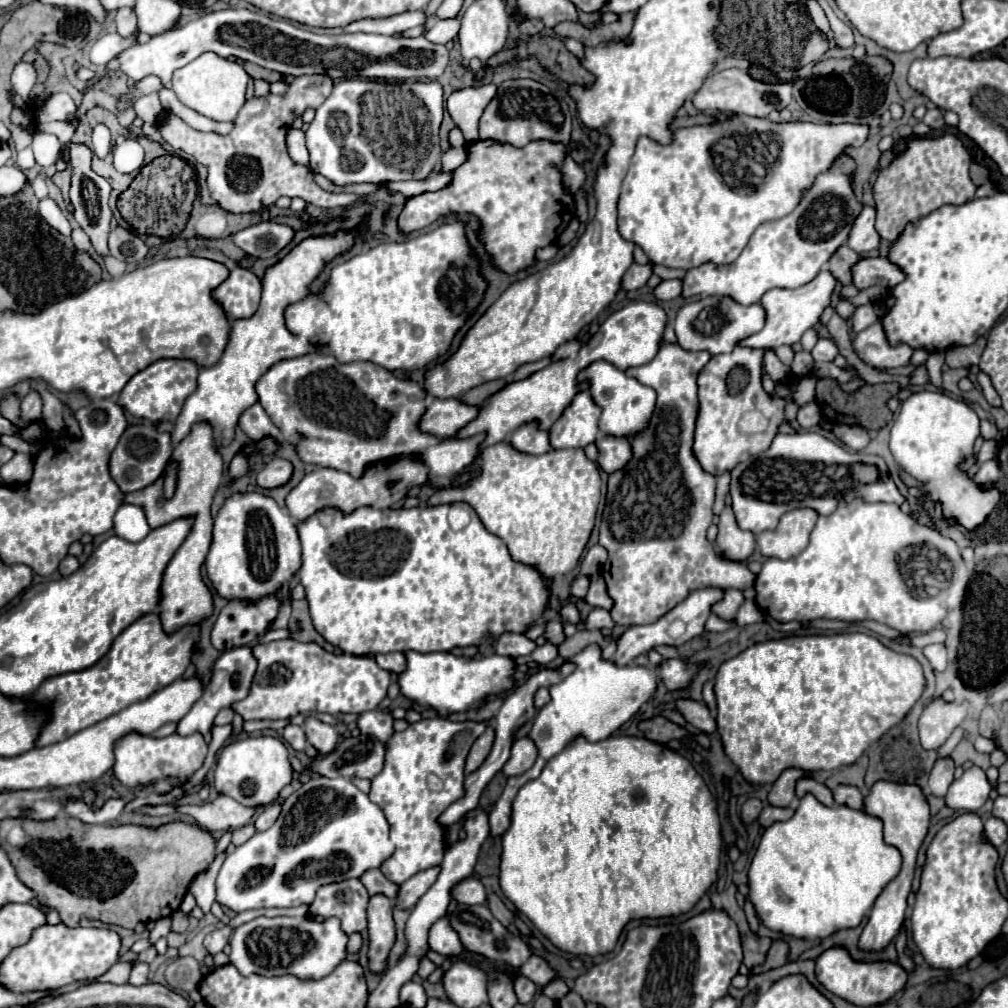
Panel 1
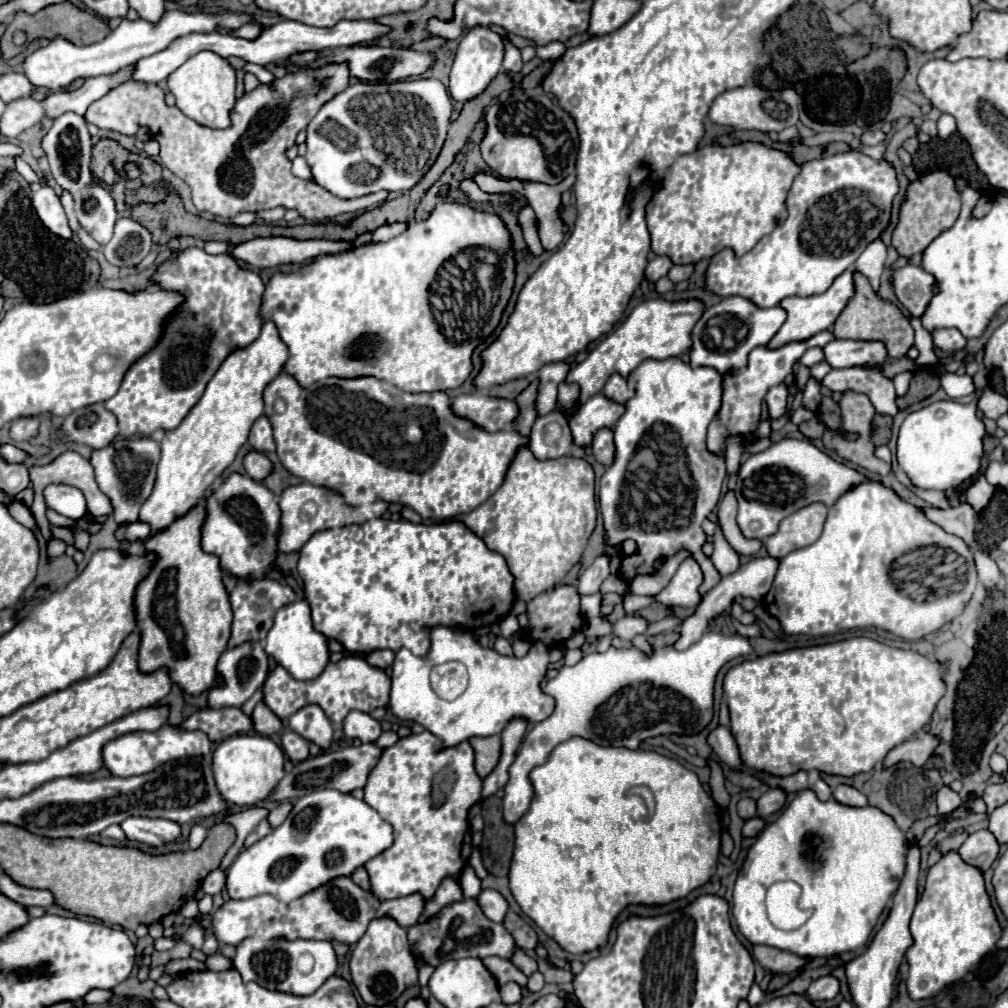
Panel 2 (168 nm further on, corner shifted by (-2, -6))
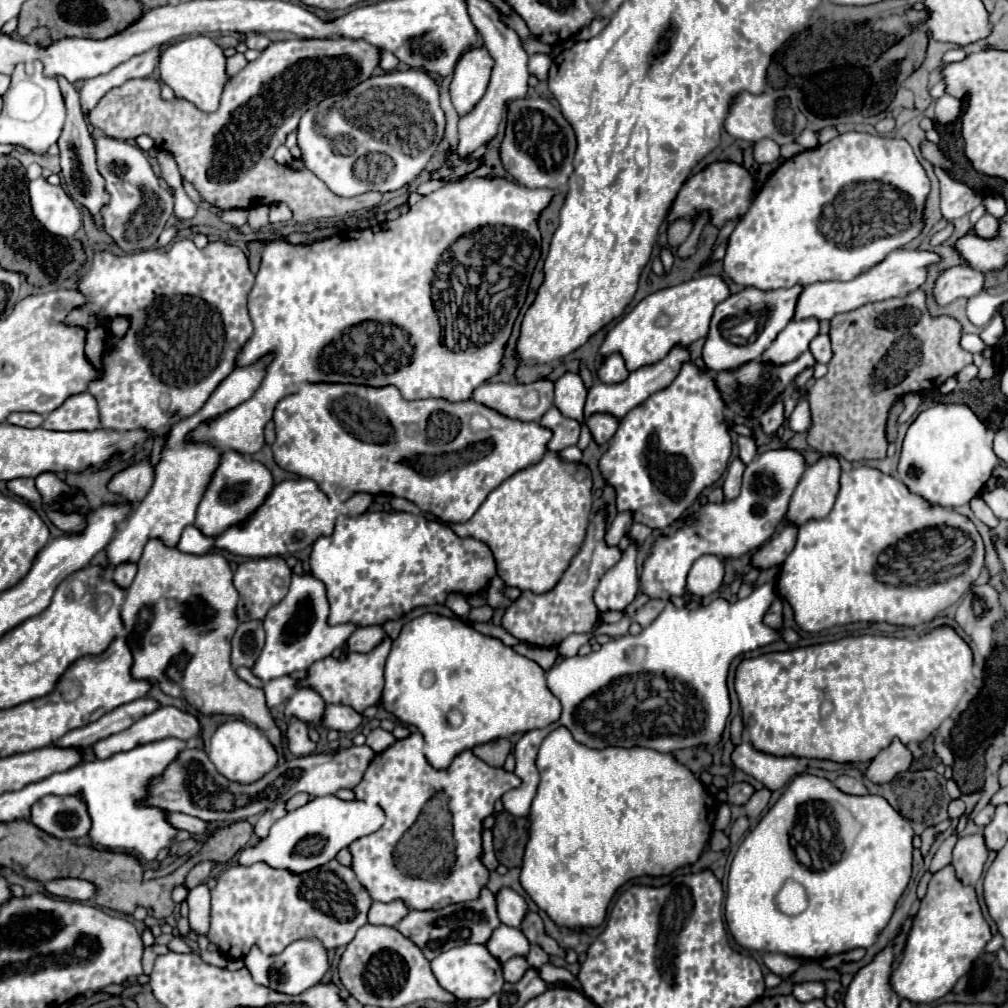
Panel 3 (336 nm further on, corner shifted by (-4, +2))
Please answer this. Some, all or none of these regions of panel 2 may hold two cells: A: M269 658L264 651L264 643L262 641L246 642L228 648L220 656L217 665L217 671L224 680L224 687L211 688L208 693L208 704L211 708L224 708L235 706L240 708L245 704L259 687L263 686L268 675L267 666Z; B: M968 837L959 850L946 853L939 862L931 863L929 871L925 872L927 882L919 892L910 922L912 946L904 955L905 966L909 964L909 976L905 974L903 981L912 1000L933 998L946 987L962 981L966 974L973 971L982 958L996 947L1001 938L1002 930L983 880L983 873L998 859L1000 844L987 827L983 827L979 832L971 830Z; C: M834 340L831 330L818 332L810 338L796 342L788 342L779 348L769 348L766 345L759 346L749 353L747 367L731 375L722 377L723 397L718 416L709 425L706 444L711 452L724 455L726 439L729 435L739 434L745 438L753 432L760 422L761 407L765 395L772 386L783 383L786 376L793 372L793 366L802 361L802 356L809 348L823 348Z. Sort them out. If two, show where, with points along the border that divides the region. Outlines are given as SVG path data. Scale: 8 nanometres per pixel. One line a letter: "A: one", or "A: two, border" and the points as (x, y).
A: one
B: two, border (957, 851), (958, 855), (966, 863), (976, 867), (982, 873)
C: one

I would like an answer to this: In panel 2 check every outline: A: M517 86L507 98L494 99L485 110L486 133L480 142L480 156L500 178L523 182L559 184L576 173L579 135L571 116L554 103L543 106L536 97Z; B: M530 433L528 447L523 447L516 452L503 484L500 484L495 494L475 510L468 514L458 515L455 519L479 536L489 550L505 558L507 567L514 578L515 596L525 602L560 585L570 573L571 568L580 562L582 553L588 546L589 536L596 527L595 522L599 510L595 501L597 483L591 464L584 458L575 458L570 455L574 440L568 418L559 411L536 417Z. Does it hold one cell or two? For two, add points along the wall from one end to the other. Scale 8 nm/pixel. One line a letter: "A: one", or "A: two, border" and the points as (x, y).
A: one
B: two, border (528, 447), (539, 459), (569, 455)

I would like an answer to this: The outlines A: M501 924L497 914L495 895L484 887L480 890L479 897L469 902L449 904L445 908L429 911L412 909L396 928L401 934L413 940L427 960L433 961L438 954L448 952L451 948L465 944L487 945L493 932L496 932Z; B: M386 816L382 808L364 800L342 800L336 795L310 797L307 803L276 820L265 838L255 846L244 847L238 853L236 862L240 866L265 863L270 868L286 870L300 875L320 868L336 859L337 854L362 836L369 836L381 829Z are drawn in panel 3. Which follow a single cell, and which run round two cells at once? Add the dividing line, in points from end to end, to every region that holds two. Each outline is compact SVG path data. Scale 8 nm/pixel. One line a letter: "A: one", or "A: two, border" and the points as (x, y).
A: one
B: one

